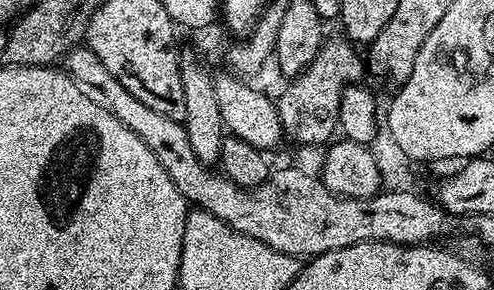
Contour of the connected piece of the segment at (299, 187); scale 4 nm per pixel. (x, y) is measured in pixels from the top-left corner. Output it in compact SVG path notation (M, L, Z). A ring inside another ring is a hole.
M87 45L74 47L63 60L64 70L78 83L82 89L89 92L91 101L97 105L103 105L103 109L110 111L131 133L135 133L155 153L159 165L167 169L167 177L175 181L175 189L183 193L183 197L194 208L211 213L219 217L219 221L226 223L232 231L243 233L247 237L255 237L255 241L263 241L276 251L282 251L288 255L298 257L316 257L334 251L335 249L347 249L347 245L359 245L360 243L398 243L404 247L419 247L441 241L444 235L453 231L454 216L450 215L444 207L438 205L432 198L420 199L416 190L407 192L388 191L378 193L369 199L343 199L331 189L316 174L309 171L300 171L297 167L285 167L282 171L274 170L269 176L269 182L258 187L240 187L235 185L224 173L217 169L210 169L195 153L191 141L187 141L187 129L184 122L171 117L163 117L163 113L155 113L151 105L143 105L135 93L127 93L123 85L95 57L95 53Z

